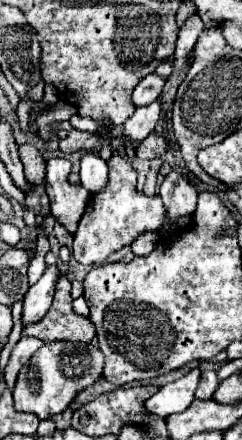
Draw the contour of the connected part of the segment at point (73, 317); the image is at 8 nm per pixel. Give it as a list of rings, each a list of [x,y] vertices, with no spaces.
[[[60,276],[56,282],[56,298],[54,298],[48,314],[44,320],[34,324],[32,328],[24,330],[24,336],[34,336],[44,342],[68,340],[68,342],[92,342],[96,336],[94,324],[78,316],[72,310],[72,296],[70,296],[70,280]]]

